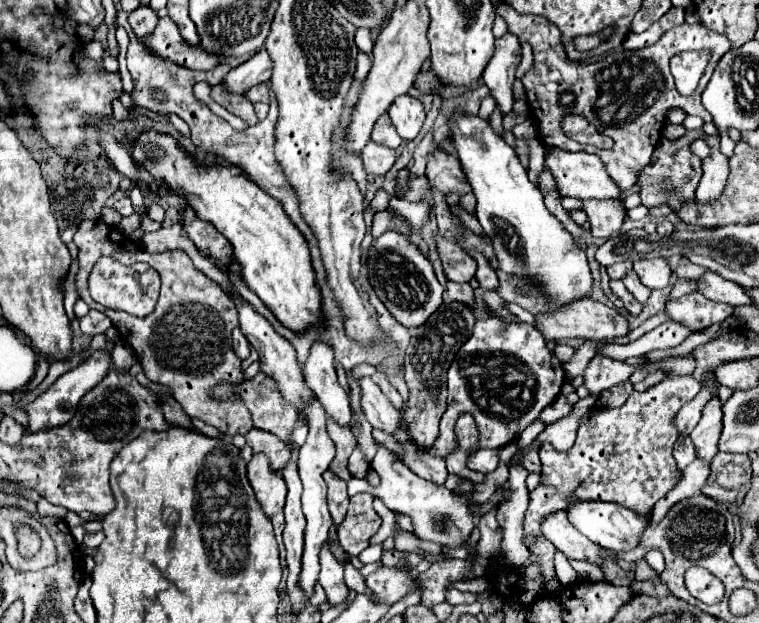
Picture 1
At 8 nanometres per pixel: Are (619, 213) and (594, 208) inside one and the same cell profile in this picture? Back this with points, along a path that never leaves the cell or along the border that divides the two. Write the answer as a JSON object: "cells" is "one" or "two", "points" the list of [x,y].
{"cells":"one","points":[[606,211]]}

